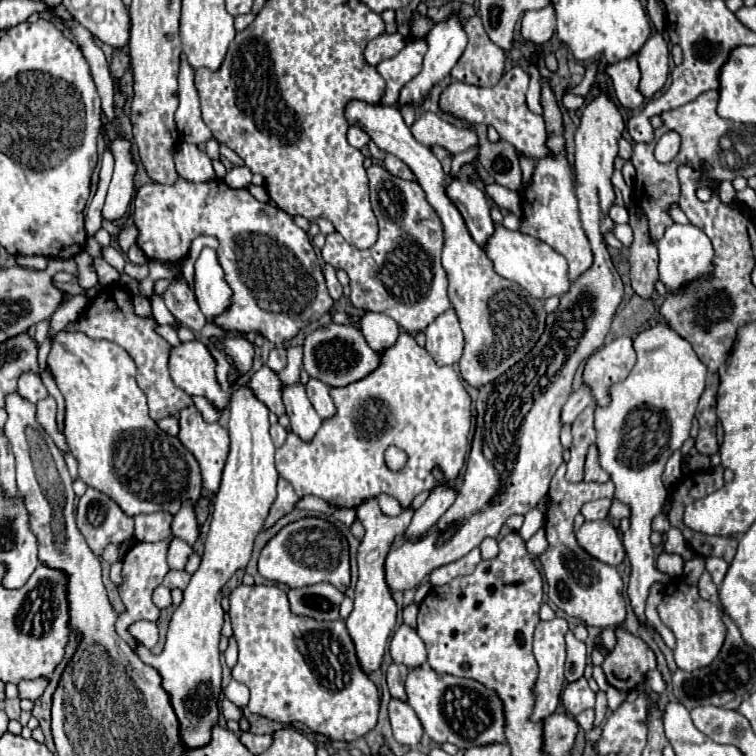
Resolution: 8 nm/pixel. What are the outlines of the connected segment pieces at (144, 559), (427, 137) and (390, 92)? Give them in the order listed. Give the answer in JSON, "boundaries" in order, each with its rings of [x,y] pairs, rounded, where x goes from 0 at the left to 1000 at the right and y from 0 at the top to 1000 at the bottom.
{"boundaries":[[[[229,709],[221,712],[221,714],[213,714],[213,717],[205,717],[205,720],[194,720],[194,717],[181,717],[165,735],[163,741],[163,770],[157,775],[157,788],[165,799],[165,810],[157,812],[157,820],[152,825],[155,831],[155,839],[179,860],[181,857],[181,847],[171,839],[171,828],[181,820],[200,820],[200,823],[208,823],[210,820],[210,812],[213,807],[202,799],[200,788],[202,788],[202,780],[216,770],[218,759],[224,757],[224,749],[221,749],[221,725],[226,720]]],[[[573,148],[557,151],[554,159],[544,167],[546,180],[560,190],[560,193],[583,193],[594,198],[597,204],[615,201],[626,196],[634,188],[634,180],[623,169],[604,169],[589,159],[583,159]]],[[[541,53],[538,61],[525,74],[520,74],[515,79],[507,79],[499,87],[501,98],[512,108],[507,138],[512,138],[512,140],[525,138],[530,116],[557,95],[562,66],[565,66],[562,53]]]]}

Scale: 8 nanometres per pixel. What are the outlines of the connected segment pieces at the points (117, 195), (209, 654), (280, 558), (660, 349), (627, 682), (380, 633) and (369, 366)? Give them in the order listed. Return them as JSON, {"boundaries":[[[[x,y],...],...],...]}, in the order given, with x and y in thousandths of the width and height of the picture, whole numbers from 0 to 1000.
{"boundaries":[[[[157,177],[152,185],[147,185],[144,198],[152,209],[152,222],[149,222],[149,235],[147,235],[147,243],[142,251],[142,262],[139,262],[134,286],[144,294],[152,294],[168,283],[171,270],[179,262],[181,217],[173,204],[173,188],[163,177]]],[[[319,511],[311,513],[303,526],[303,550],[300,569],[306,577],[306,595],[295,622],[292,646],[282,661],[279,698],[271,712],[266,749],[253,762],[250,775],[242,780],[242,796],[229,810],[216,862],[202,868],[189,852],[181,857],[184,870],[202,881],[213,894],[213,907],[224,918],[224,929],[229,929],[245,989],[274,987],[279,963],[287,960],[287,926],[292,918],[290,841],[295,828],[292,778],[311,754],[327,749],[335,717],[356,680],[356,667],[361,667],[366,655],[369,627],[362,615],[365,593],[356,577],[356,540],[337,526],[329,511]]],[[[401,685],[377,696],[345,730],[343,757],[361,770],[372,770],[382,778],[401,778],[419,770],[435,770],[451,783],[462,778],[462,720],[459,712],[443,698],[443,693],[425,685]]],[[[869,429],[851,437],[840,452],[843,481],[829,503],[806,511],[808,532],[787,540],[787,569],[792,614],[808,630],[813,640],[813,659],[835,672],[835,698],[824,706],[824,722],[835,743],[835,765],[829,772],[829,788],[843,820],[864,833],[853,817],[853,794],[858,778],[872,770],[880,775],[888,765],[869,754],[866,730],[858,717],[861,688],[874,677],[882,659],[882,648],[874,638],[874,627],[885,603],[903,590],[911,579],[914,558],[922,542],[922,532],[933,516],[935,484],[922,474],[919,463],[882,429]]],[[[816,833],[816,852],[800,868],[795,884],[808,907],[835,915],[845,902],[851,902],[858,886],[866,886],[866,865],[848,844]]],[[[496,659],[480,664],[472,672],[472,688],[483,696],[483,709],[478,714],[475,730],[472,730],[472,743],[475,743],[475,767],[472,767],[472,778],[470,778],[470,799],[464,812],[456,817],[456,828],[459,836],[470,852],[470,862],[472,862],[472,873],[475,881],[483,892],[493,892],[504,884],[507,876],[507,865],[509,865],[509,854],[512,847],[522,831],[522,815],[525,815],[525,802],[522,794],[517,791],[517,780],[509,770],[509,735],[517,725],[517,717],[525,706],[533,706],[541,696],[546,685],[546,675],[538,672],[533,680],[517,685],[509,683],[499,667]]],[[[433,429],[427,434],[419,434],[403,447],[401,455],[403,471],[401,471],[401,487],[411,500],[419,500],[430,505],[438,513],[467,508],[485,495],[491,495],[504,481],[504,466],[496,466],[488,460],[485,450],[480,447],[480,439],[467,431],[451,431],[451,429]]]]}

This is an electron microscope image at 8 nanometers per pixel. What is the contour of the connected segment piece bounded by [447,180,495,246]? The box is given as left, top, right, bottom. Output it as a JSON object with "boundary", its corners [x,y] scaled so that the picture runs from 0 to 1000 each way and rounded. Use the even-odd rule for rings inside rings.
{"boundary":[[[597,238],[591,243],[591,259],[615,288],[626,317],[634,325],[642,325],[655,304],[655,296],[647,286],[647,267],[642,254],[631,249],[623,238]]]}

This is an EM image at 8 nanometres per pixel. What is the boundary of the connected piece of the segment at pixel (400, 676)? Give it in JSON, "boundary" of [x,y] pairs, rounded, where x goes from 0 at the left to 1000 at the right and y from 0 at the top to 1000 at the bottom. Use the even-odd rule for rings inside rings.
{"boundary":[[[517,878],[515,886],[512,886],[512,905],[515,905],[515,915],[520,923],[525,926],[538,926],[538,918],[536,918],[536,897],[538,897],[538,884],[530,881],[530,878]]]}

